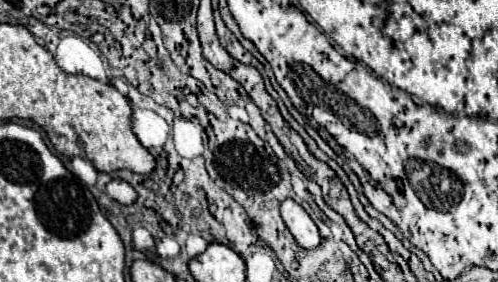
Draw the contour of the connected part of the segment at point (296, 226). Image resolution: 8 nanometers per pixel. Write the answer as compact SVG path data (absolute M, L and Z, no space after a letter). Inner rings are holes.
M284 199L282 201L280 215L282 215L286 227L290 229L290 233L294 235L294 239L300 247L314 249L320 243L318 227L314 225L310 215L294 199Z

